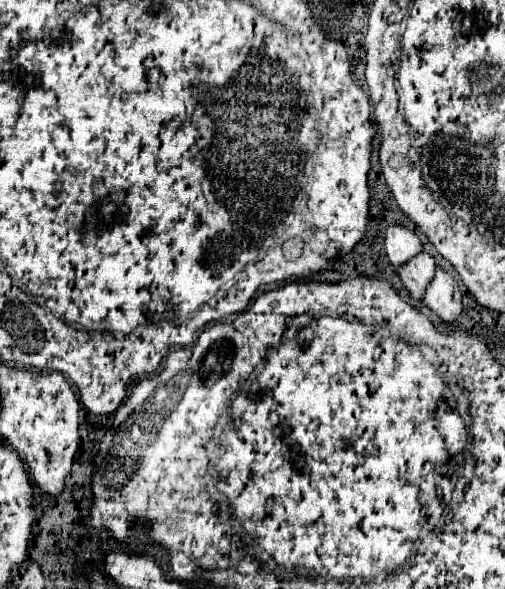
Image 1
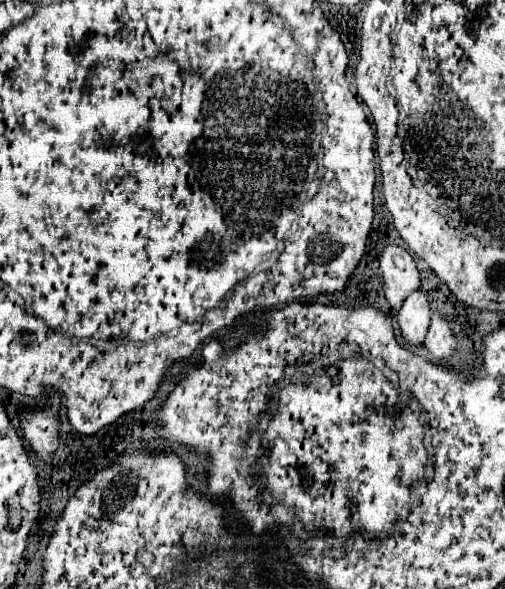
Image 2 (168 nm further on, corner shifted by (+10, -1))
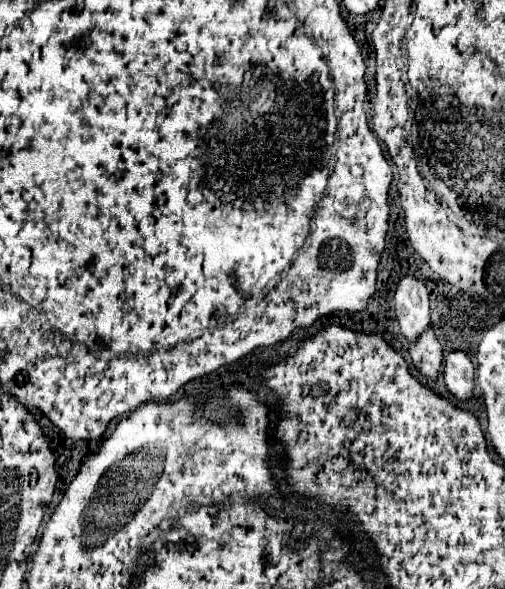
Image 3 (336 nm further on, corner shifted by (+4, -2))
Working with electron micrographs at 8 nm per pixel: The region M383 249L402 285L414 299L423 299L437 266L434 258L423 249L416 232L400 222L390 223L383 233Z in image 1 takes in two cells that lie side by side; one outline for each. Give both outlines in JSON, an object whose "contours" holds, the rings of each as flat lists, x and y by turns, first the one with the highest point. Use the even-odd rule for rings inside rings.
{"contours":[[[395,221,383,233,383,249,385,257,389,258,392,270,397,271,401,264,423,249,416,232,406,228,404,224]],[[422,249,419,254,398,267,399,280,414,299,423,299,427,283,432,279,437,268,434,262,434,258]]]}

